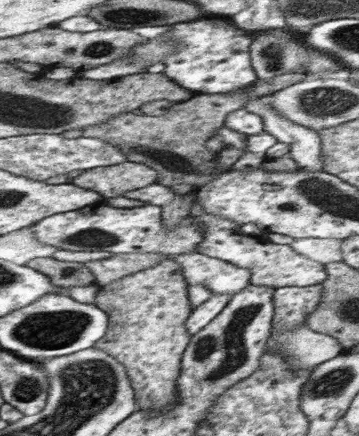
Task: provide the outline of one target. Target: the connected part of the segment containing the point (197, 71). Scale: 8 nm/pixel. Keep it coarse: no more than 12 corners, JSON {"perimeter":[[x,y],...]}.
{"perimeter":[[201,17],[160,35],[163,73],[200,95],[256,80],[250,33]]}

